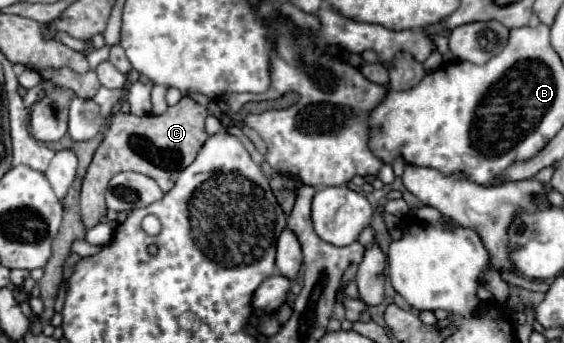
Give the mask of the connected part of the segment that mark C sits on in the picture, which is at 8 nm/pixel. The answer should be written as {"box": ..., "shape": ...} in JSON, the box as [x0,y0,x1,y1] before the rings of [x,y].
{"box":[81,96,207,228],"shape":[[[183,96],[179,104],[169,106],[169,110],[163,116],[133,116],[133,114],[123,114],[117,112],[111,118],[111,126],[107,134],[103,136],[103,142],[99,144],[93,162],[89,164],[87,176],[81,186],[81,220],[87,228],[93,228],[99,224],[101,216],[107,212],[105,206],[105,190],[107,182],[123,170],[133,170],[141,172],[149,178],[153,178],[163,192],[171,190],[173,180],[177,172],[185,166],[189,166],[201,146],[207,140],[205,134],[205,118],[207,118],[207,108],[191,100],[189,96]]]}

